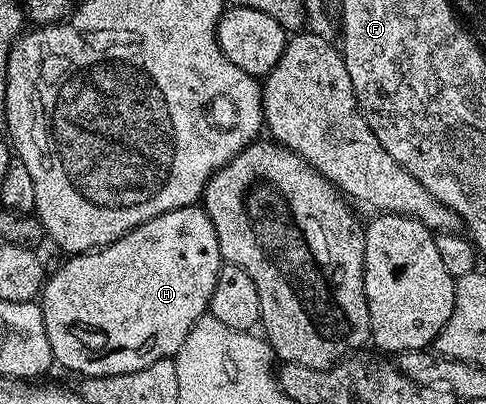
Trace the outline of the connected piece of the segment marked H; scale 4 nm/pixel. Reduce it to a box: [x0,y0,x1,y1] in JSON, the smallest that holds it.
[39,205,223,377]

